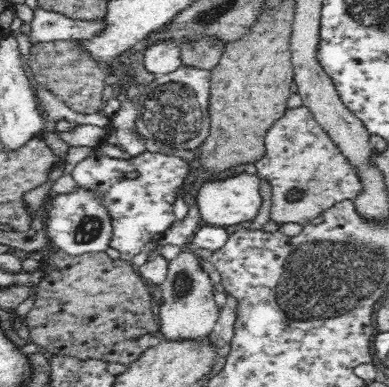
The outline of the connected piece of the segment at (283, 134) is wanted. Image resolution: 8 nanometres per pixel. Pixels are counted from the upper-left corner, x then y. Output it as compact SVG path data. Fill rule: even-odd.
M306 107L287 109L287 113L271 125L265 137L266 153L257 159L257 177L271 186L270 220L278 225L305 225L333 205L353 200L362 189L349 161L331 142Z

